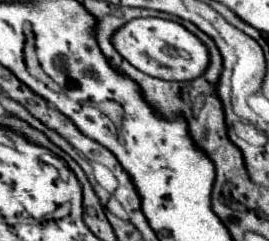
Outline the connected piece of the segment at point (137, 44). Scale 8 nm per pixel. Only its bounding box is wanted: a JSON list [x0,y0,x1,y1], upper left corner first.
[114,17,208,81]

